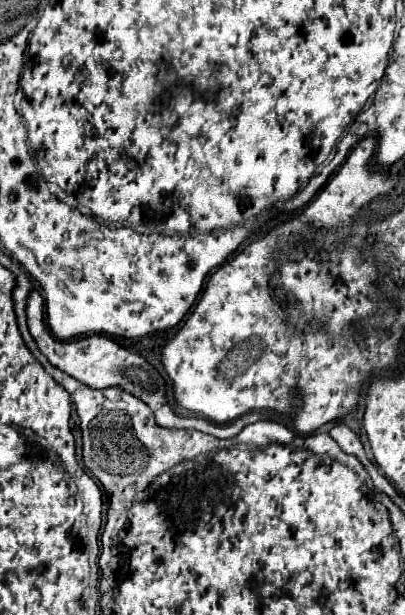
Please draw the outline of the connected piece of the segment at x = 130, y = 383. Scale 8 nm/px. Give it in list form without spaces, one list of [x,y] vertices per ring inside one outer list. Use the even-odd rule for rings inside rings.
[[[30,292],[30,300],[26,306],[26,314],[28,314],[28,328],[30,334],[34,336],[40,352],[48,358],[50,364],[54,364],[56,368],[60,368],[62,372],[66,372],[68,376],[76,378],[78,382],[90,386],[90,388],[112,388],[118,386],[128,394],[134,394],[136,398],[140,398],[144,404],[150,406],[150,410],[156,416],[156,422],[164,428],[194,428],[194,430],[202,430],[206,434],[212,434],[216,438],[232,438],[234,434],[238,434],[244,426],[264,420],[268,418],[264,412],[250,412],[250,416],[242,416],[238,420],[234,420],[234,424],[228,426],[220,426],[214,422],[208,422],[204,418],[178,418],[174,414],[174,410],[170,408],[170,404],[166,402],[166,382],[164,378],[158,374],[158,370],[154,366],[150,366],[140,354],[134,354],[122,346],[118,346],[116,342],[112,342],[110,338],[102,336],[102,334],[92,334],[92,336],[84,336],[84,338],[76,338],[76,340],[58,340],[54,338],[48,328],[44,326],[44,302],[40,292]]]

